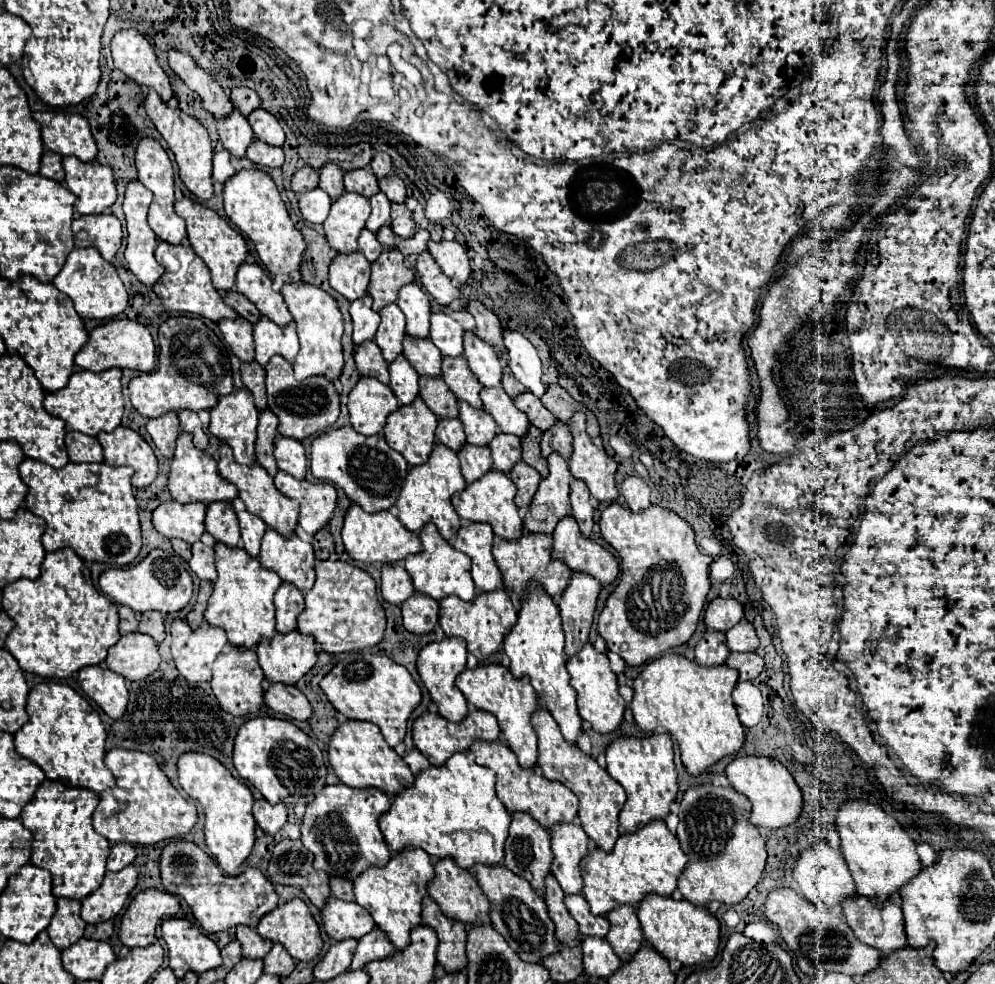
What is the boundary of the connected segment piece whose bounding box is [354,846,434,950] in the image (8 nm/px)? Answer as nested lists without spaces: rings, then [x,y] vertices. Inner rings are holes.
[[[406,846],[406,850],[396,852],[388,866],[368,866],[360,878],[356,876],[354,880],[354,896],[360,906],[364,906],[376,926],[382,926],[382,930],[390,936],[392,944],[396,948],[404,948],[410,938],[410,930],[420,924],[420,910],[422,910],[422,898],[426,896],[426,884],[432,880],[434,868],[432,868],[432,858],[420,850]]]

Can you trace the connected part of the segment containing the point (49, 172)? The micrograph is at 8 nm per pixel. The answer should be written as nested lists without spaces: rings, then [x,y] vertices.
[[[46,150],[46,152],[42,154],[42,160],[40,160],[40,174],[46,176],[46,178],[52,178],[52,180],[56,180],[56,182],[62,182],[62,180],[64,180],[62,156],[56,154],[56,152]]]

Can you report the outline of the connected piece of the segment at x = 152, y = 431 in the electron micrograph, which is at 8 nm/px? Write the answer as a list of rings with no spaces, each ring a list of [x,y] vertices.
[[[166,412],[166,414],[158,416],[158,418],[148,420],[146,430],[152,436],[152,442],[156,444],[160,454],[170,458],[174,454],[174,442],[176,442],[176,438],[180,434],[176,412]]]

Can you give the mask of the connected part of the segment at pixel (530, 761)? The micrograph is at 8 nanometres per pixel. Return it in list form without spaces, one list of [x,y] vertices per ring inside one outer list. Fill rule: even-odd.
[[[480,664],[474,670],[466,668],[462,674],[458,674],[456,686],[460,688],[460,692],[464,694],[468,704],[472,704],[480,710],[492,712],[496,716],[498,726],[504,732],[508,746],[518,756],[520,766],[524,766],[524,768],[534,766],[538,752],[536,752],[536,732],[530,724],[530,716],[538,704],[538,698],[536,698],[532,684],[528,682],[528,678],[516,678],[510,672],[510,668],[506,668],[502,664]]]

